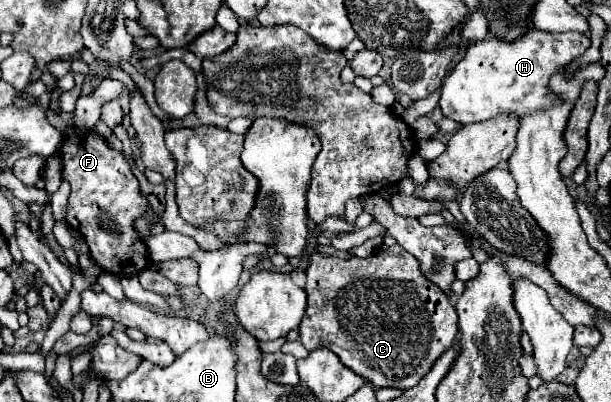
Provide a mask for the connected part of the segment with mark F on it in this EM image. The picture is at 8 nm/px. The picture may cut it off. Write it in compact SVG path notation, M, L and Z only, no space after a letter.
M71 128L61 138L59 158L63 166L61 180L71 186L67 222L85 238L91 258L115 276L131 276L145 270L149 264L147 246L135 232L133 222L145 212L147 200L139 194L137 178L125 156L111 148L95 130Z

